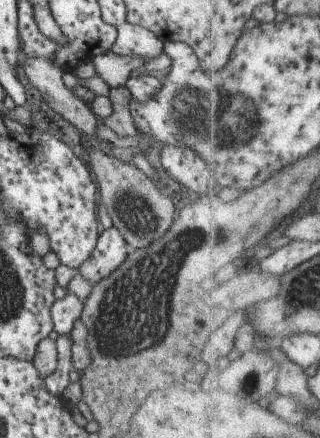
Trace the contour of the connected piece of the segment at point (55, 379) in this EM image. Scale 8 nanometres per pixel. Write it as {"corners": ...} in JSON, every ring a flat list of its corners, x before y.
{"corners":[[71,333,70,336,68,334,60,334,58,336,56,342,58,365,48,377,45,377,45,386,48,391,56,394,59,398,70,383,70,371,73,370,73,365,71,364,72,344]]}

